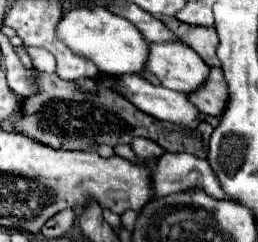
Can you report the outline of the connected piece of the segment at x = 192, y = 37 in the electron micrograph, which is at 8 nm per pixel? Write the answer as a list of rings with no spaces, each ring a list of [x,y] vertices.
[[[162,17],[162,23],[188,47],[192,47],[208,65],[220,65],[216,59],[216,31],[212,27],[194,27],[188,23],[178,21],[176,17]]]

